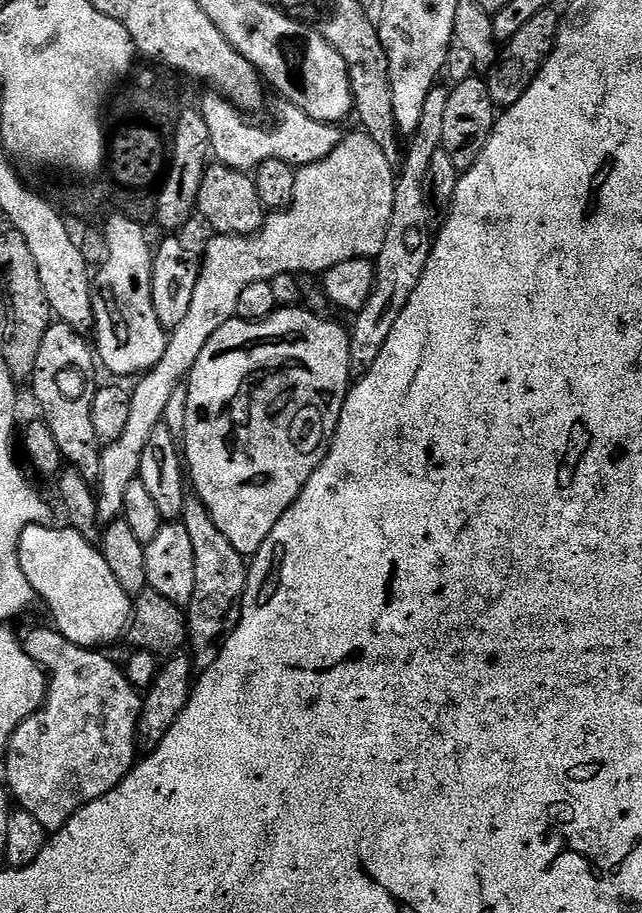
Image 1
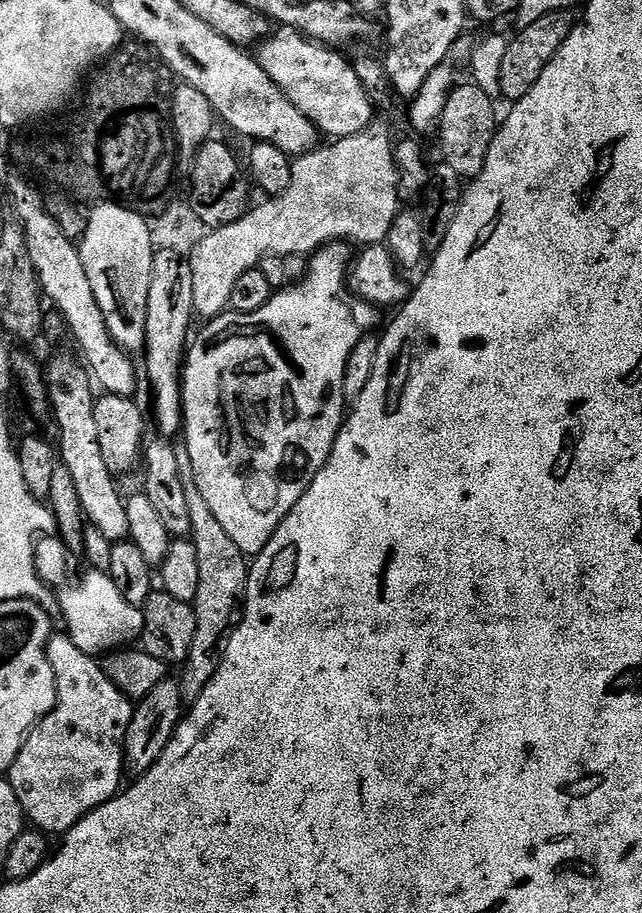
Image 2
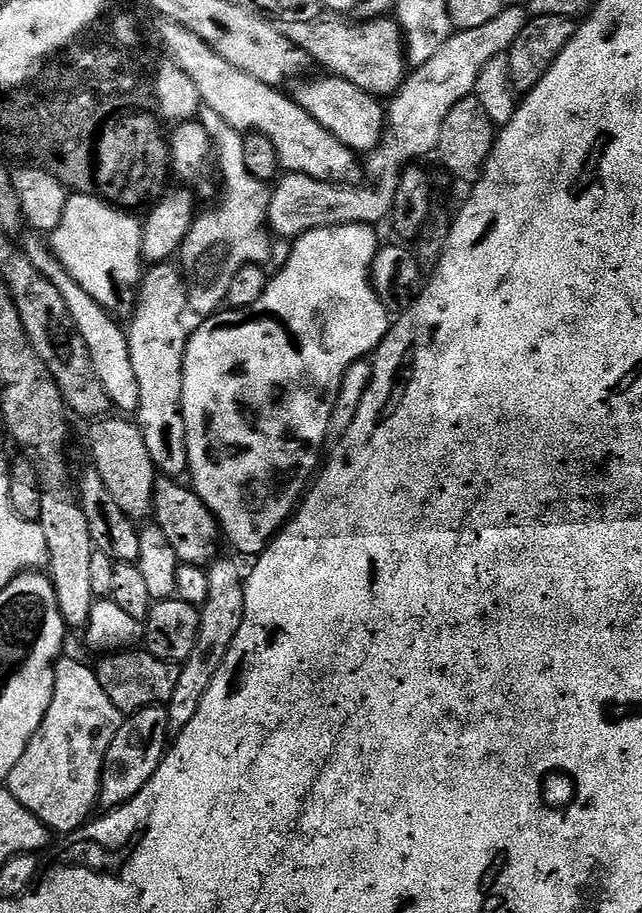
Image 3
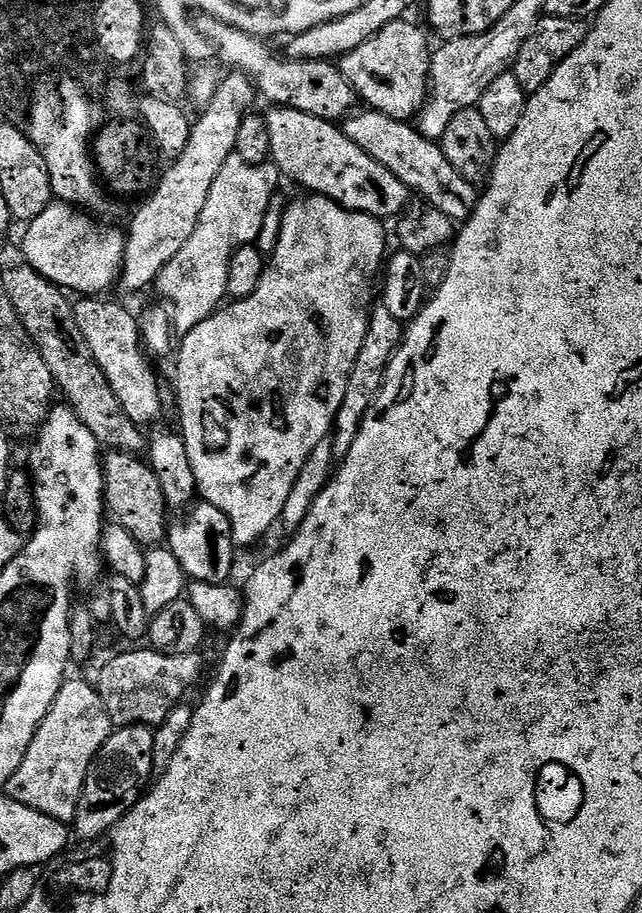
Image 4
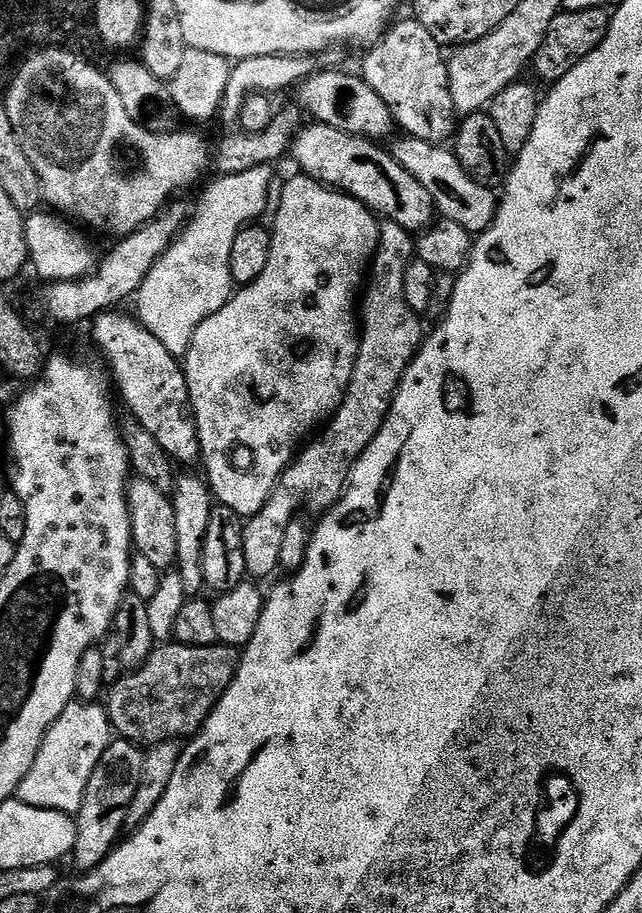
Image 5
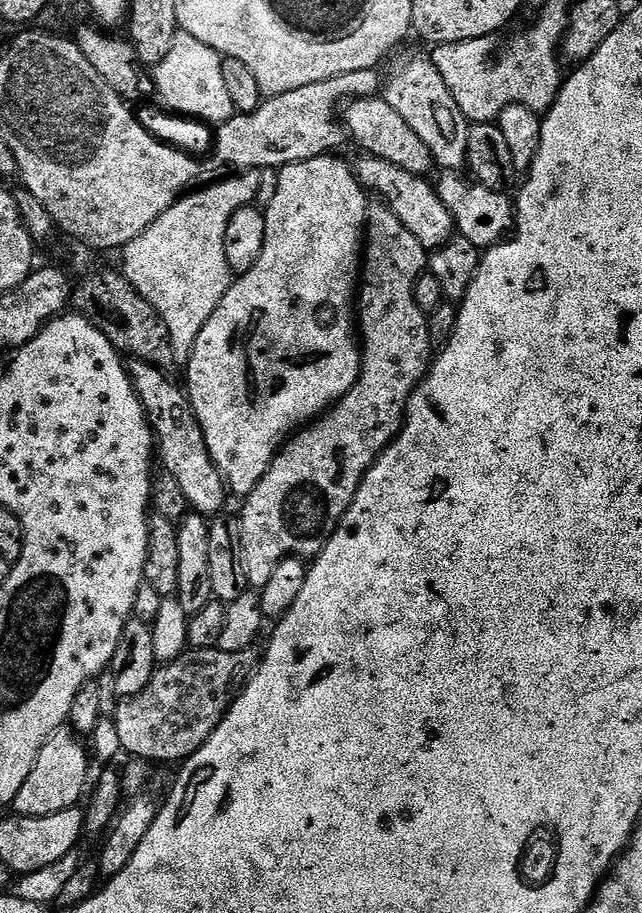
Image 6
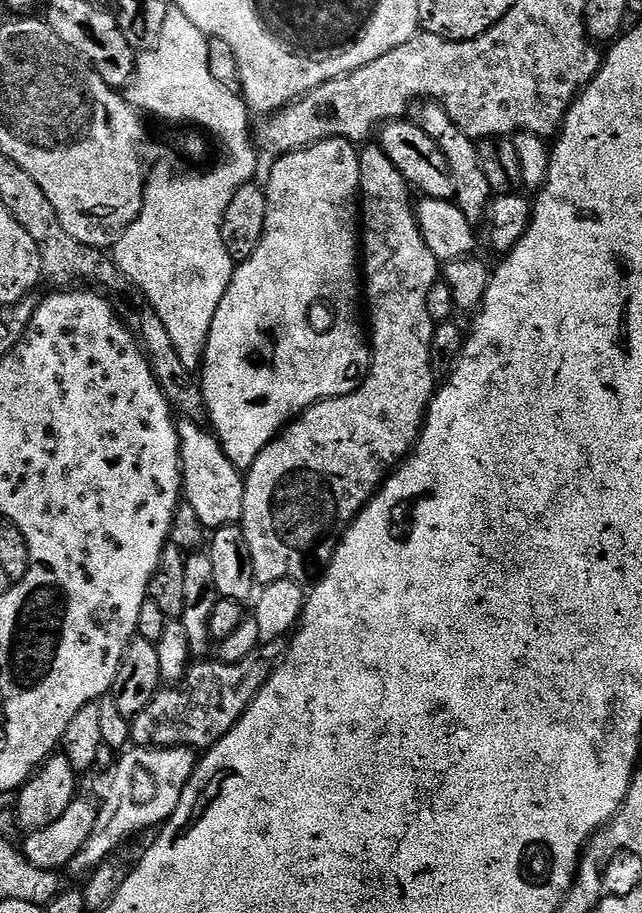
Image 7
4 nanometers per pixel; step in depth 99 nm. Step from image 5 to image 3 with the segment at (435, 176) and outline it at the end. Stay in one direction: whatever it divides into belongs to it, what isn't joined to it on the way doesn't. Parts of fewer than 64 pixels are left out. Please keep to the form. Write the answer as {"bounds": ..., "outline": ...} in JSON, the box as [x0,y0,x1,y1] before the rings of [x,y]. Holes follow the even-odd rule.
{"bounds":[294,74,386,154],"outline":[[[324,74],[321,77],[321,80],[305,79],[300,82],[305,84],[295,85],[297,88],[296,92],[294,91],[294,99],[297,106],[309,112],[322,127],[330,134],[334,134],[334,138],[338,138],[338,142],[342,142],[353,152],[357,154],[375,152],[386,131],[385,105],[377,97],[346,82],[341,76]]]}

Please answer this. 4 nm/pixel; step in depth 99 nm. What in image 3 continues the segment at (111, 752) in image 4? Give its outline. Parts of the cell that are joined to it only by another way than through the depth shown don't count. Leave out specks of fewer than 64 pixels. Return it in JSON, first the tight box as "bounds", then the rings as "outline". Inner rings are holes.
{"bounds":[99,706,169,810],"outline":[[[153,706],[131,713],[121,723],[120,729],[114,734],[114,738],[106,750],[104,769],[100,775],[99,807],[111,810],[134,799],[158,770],[169,744],[167,707]]]}

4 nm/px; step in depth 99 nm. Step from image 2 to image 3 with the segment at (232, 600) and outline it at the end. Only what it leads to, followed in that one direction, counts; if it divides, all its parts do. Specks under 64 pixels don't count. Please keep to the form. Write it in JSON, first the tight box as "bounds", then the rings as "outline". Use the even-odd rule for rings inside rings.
{"bounds":[166,558,245,734],"outline":[[[217,558],[207,569],[208,597],[199,609],[200,636],[196,640],[194,650],[183,661],[180,668],[178,686],[174,686],[174,694],[166,705],[168,710],[169,733],[179,734],[194,722],[194,714],[198,714],[198,706],[210,690],[210,682],[214,682],[214,674],[222,666],[226,654],[230,650],[232,640],[238,634],[238,626],[242,626],[244,617],[244,586],[245,577],[240,576],[240,568],[232,560]]]}

